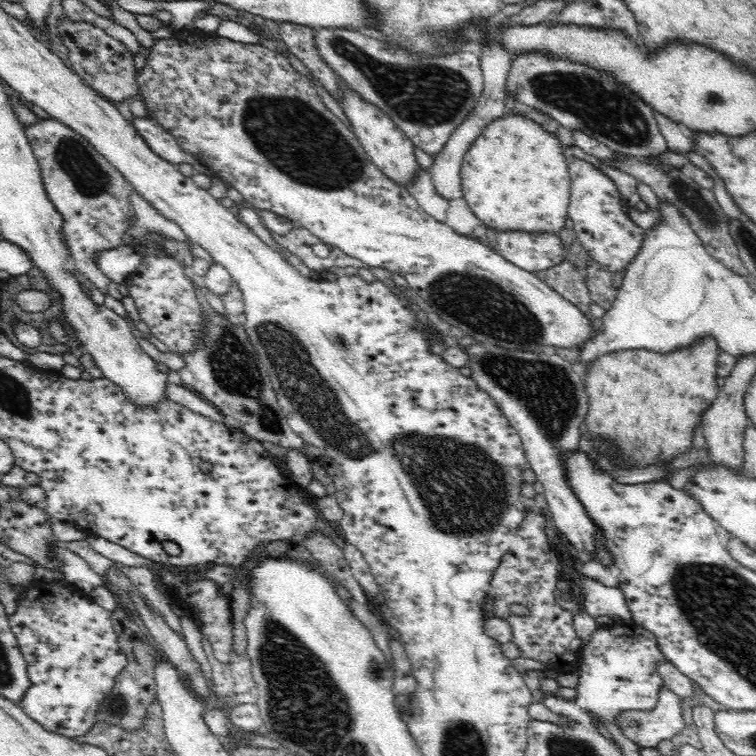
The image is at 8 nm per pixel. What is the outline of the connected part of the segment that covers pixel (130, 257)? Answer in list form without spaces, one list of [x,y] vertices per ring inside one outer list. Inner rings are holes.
[[[130,245],[103,250],[96,255],[94,261],[111,281],[125,286],[125,280],[137,273],[137,268],[142,264],[139,255],[135,254]]]

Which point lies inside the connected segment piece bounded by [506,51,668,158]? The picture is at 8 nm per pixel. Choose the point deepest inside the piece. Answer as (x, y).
(577, 96)

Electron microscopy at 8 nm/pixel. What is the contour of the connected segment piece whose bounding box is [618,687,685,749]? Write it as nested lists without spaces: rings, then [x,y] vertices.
[[[667,687],[660,689],[656,706],[646,712],[622,712],[618,726],[626,738],[640,748],[657,748],[662,740],[673,739],[685,727],[680,699]]]

